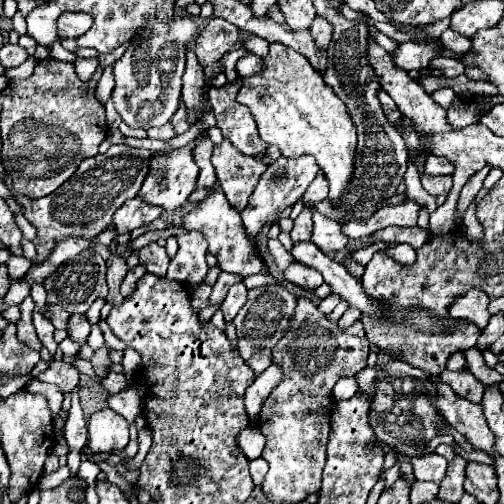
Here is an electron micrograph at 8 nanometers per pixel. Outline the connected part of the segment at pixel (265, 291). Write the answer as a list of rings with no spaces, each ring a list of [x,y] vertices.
[[[280,284],[262,286],[248,292],[248,302],[234,318],[234,326],[238,332],[238,352],[242,360],[254,370],[256,376],[260,376],[272,364],[272,348],[278,344],[280,336],[288,332],[286,328],[294,316],[294,308],[296,308],[294,294]]]

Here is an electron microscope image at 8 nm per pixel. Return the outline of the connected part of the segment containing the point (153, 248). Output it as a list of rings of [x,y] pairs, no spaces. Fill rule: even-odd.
[[[150,242],[148,246],[144,246],[140,250],[130,250],[130,252],[138,254],[138,260],[148,270],[148,274],[154,274],[158,278],[166,276],[166,268],[168,268],[170,260],[168,260],[166,250],[162,246],[158,246],[156,242]]]

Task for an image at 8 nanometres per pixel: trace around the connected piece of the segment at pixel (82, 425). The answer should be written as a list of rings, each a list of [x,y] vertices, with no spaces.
[[[74,388],[72,390],[72,408],[70,408],[70,414],[68,414],[68,420],[66,420],[66,428],[64,428],[64,438],[66,438],[68,446],[70,446],[70,454],[68,454],[70,478],[76,478],[78,476],[78,466],[82,462],[80,450],[86,444],[86,440],[88,440],[86,430],[88,428],[86,428],[86,418],[84,418],[82,408],[80,408],[78,388]]]

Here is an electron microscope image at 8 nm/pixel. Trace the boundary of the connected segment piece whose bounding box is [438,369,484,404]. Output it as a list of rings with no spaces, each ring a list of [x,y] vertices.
[[[445,369],[438,378],[440,378],[440,382],[452,386],[452,390],[456,392],[456,396],[460,396],[460,398],[466,398],[466,400],[470,400],[470,402],[474,402],[474,404],[478,404],[478,402],[482,400],[484,384],[480,384],[480,382],[472,376],[472,372],[468,372],[468,370],[466,370],[466,372],[464,372],[464,370],[460,370],[460,372],[450,372],[450,370]]]

